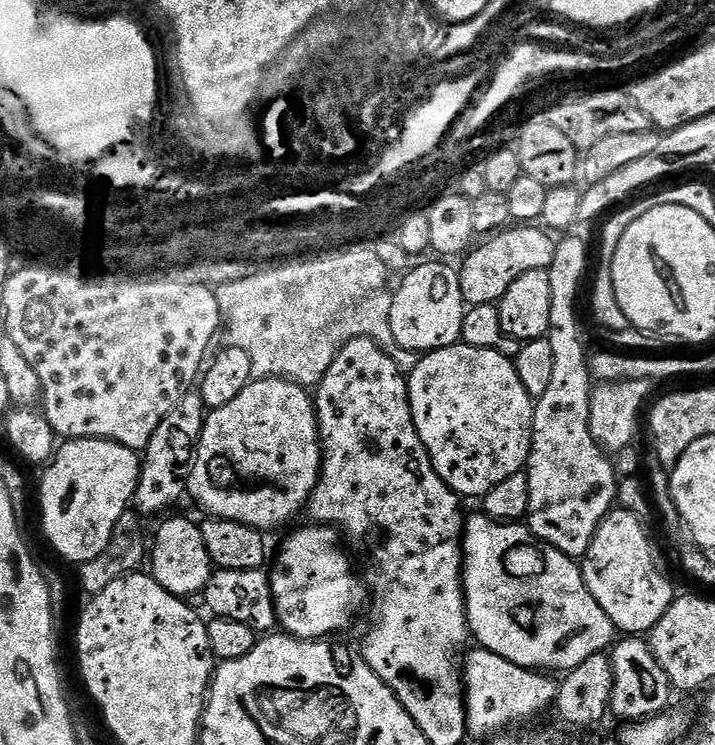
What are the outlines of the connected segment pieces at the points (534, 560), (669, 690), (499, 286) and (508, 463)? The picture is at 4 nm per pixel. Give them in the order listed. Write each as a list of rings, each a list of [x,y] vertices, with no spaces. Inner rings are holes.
[[[483,514],[469,515],[464,522],[462,547],[468,630],[479,647],[529,670],[567,674],[582,666],[586,658],[594,658],[594,654],[604,652],[613,643],[614,629],[610,618],[606,610],[594,602],[581,565],[573,557],[541,542],[531,528],[520,522],[492,520]]]
[[[636,634],[620,639],[615,641],[610,652],[614,666],[611,715],[616,715],[618,719],[624,720],[623,722],[639,722],[649,720],[651,716],[659,716],[671,705],[668,703],[671,702],[672,696],[674,697],[674,689],[668,681],[666,670],[662,670],[658,658],[654,658],[652,645],[647,639]]]
[[[512,226],[487,237],[463,257],[464,265],[458,268],[465,305],[499,304],[502,294],[506,294],[522,274],[530,274],[530,270],[539,268],[547,270],[552,265],[556,245],[553,233],[540,226]]]
[[[461,342],[452,344],[449,348],[439,348],[421,355],[418,366],[412,372],[407,373],[406,379],[408,381],[410,410],[414,418],[414,426],[418,430],[418,438],[422,438],[422,446],[426,446],[426,450],[430,454],[430,462],[434,466],[438,478],[442,478],[442,482],[446,482],[446,486],[453,488],[457,496],[461,498],[467,498],[467,496],[482,498],[490,490],[494,490],[494,486],[498,486],[498,482],[506,482],[506,478],[525,471],[528,455],[532,449],[532,409],[534,401],[530,394],[526,394],[526,386],[522,386],[522,378],[518,378],[516,365],[509,357],[498,354],[494,350],[478,350],[474,346]]]

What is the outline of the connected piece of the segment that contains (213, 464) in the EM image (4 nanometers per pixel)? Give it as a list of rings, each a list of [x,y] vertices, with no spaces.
[[[253,379],[251,384],[226,406],[207,413],[200,445],[192,462],[187,495],[193,496],[208,511],[209,517],[242,522],[265,534],[288,524],[305,511],[308,499],[320,481],[320,427],[316,421],[316,405],[309,389],[294,380]]]

